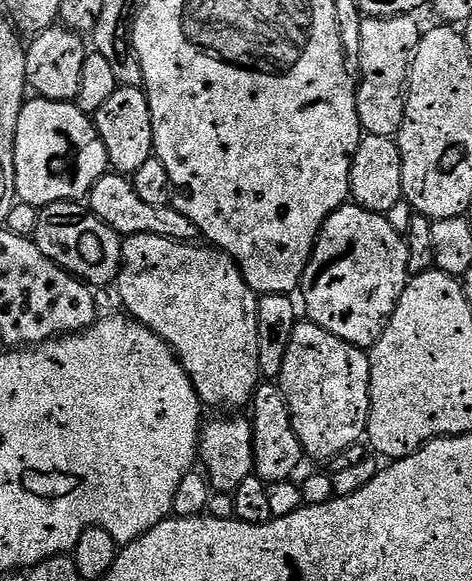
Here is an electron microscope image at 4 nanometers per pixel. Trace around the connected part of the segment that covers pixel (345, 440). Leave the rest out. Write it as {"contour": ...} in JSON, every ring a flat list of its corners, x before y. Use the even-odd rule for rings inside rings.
{"contour":[[300,321,294,326,292,341,288,341,288,349,280,356,280,363,282,363,280,386,282,391,286,394,286,400,290,406,290,416,294,418,294,431,302,443,303,452,305,452,309,458,311,455,314,459,330,459,333,455,338,455,341,451,348,450,358,438,363,438,363,436,366,435,366,423,370,420,370,356,363,348,352,346,348,341,344,341,340,337,328,333,320,325,309,321]]}

